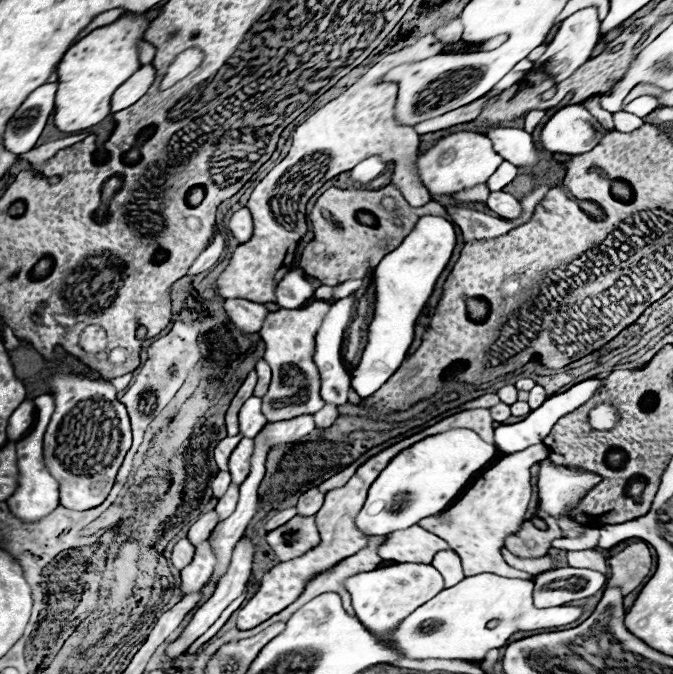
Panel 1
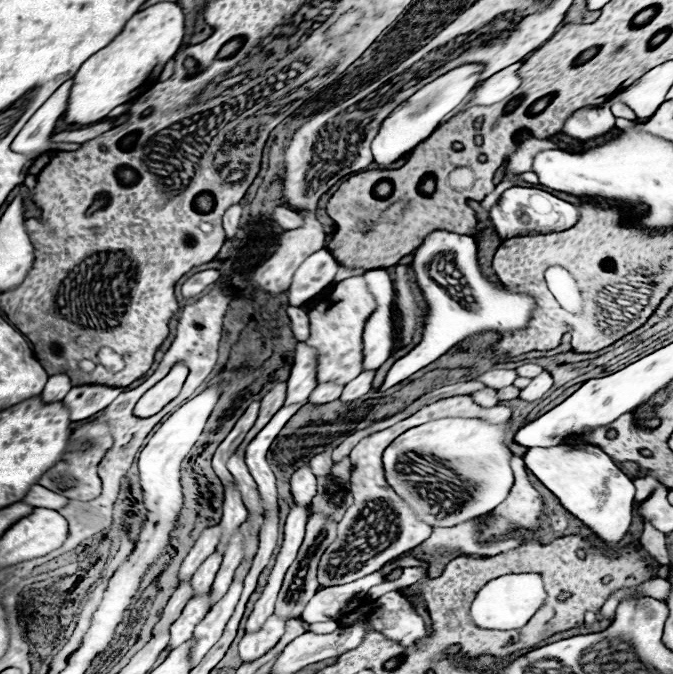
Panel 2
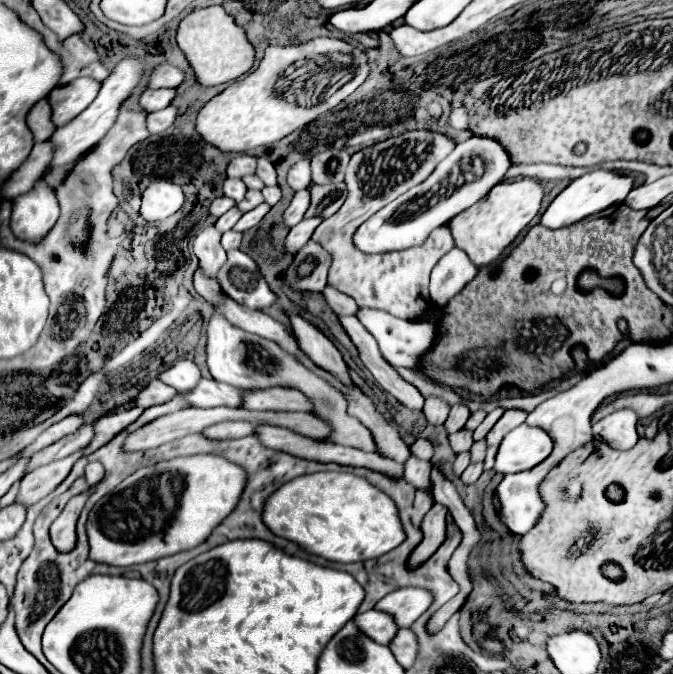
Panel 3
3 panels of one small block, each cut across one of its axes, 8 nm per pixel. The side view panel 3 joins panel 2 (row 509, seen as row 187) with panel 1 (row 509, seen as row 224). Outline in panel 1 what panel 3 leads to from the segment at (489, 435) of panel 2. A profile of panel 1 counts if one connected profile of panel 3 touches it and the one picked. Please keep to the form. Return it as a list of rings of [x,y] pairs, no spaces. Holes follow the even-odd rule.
[[[454,428],[430,436],[402,450],[380,472],[368,490],[368,498],[356,516],[356,528],[368,536],[386,536],[418,524],[422,518],[446,510],[462,492],[468,480],[482,470],[496,454],[496,446],[484,442],[468,428]]]

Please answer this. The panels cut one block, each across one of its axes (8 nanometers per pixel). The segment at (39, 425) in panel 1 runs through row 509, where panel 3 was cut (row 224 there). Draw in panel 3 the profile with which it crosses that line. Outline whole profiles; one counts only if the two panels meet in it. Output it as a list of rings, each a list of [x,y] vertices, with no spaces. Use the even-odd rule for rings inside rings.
[[[38,180],[30,192],[14,198],[10,230],[18,240],[40,244],[54,228],[58,216],[60,208],[54,190],[48,188],[44,180]]]

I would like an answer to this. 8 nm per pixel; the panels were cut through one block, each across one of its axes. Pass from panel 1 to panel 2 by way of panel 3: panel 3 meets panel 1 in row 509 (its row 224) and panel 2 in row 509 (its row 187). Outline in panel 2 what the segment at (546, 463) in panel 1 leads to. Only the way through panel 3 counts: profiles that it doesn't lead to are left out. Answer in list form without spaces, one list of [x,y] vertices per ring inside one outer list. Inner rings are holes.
[[[554,446],[554,448],[530,448],[524,454],[526,468],[552,492],[558,496],[560,504],[580,518],[596,536],[598,540],[606,542],[610,548],[622,540],[622,536],[628,532],[628,526],[632,522],[632,510],[634,510],[634,484],[632,480],[612,462],[612,458],[602,452],[596,446]]]

